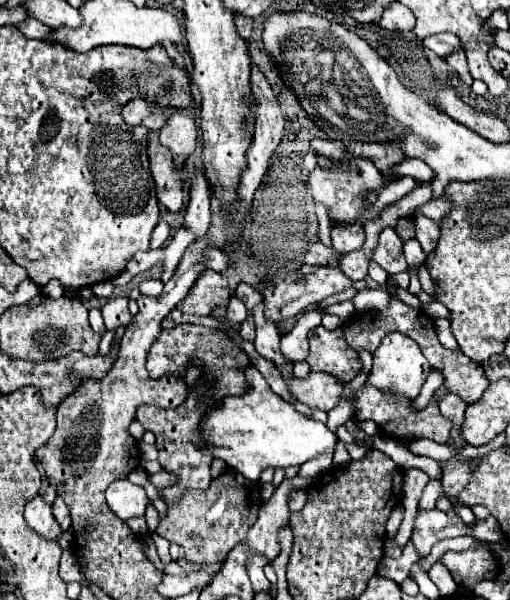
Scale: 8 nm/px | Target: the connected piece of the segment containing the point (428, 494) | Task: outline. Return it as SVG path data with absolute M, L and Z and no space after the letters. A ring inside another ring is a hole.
M430 479L430 483L426 485L422 499L420 499L420 509L434 509L438 497L444 497L444 489L442 489L442 479Z

